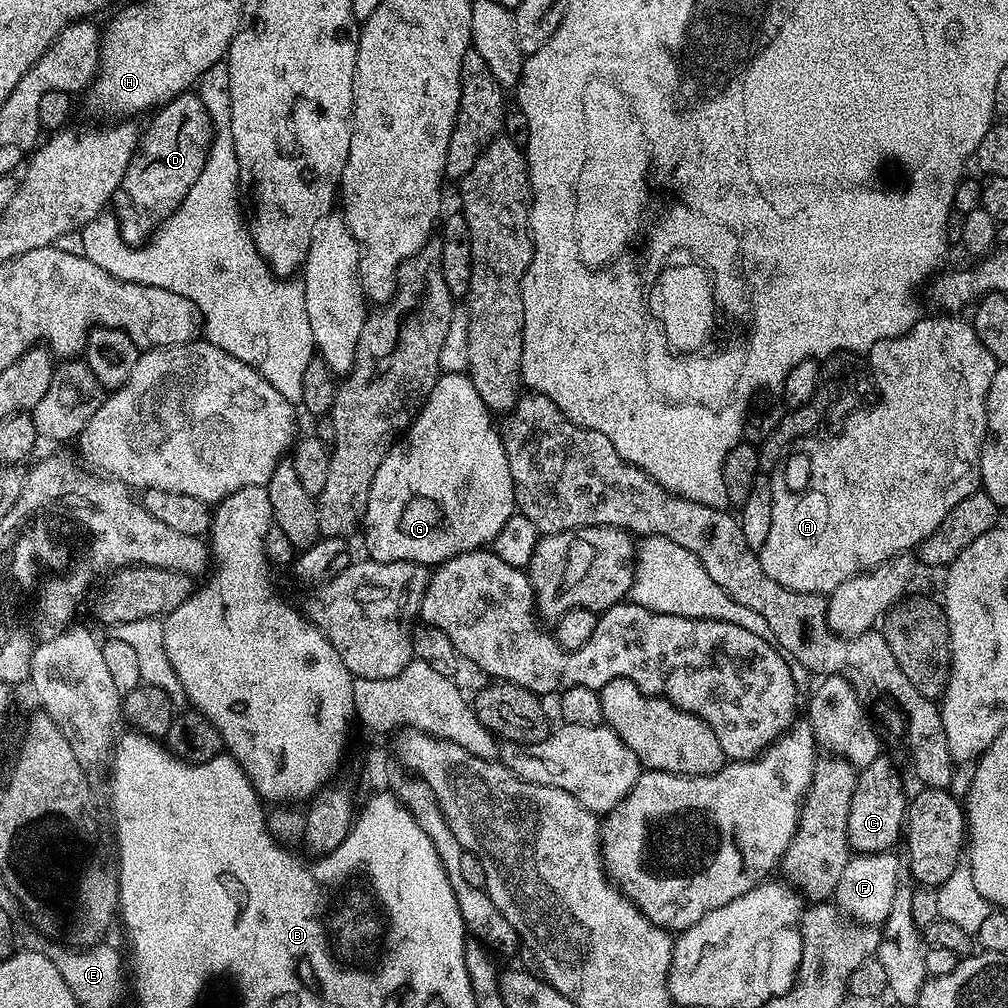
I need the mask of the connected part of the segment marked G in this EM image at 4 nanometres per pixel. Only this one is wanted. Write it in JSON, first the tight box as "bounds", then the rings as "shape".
{"bounds":[362,370,517,566],"shape":[[[457,370],[444,372],[438,377],[434,390],[430,390],[426,402],[420,408],[420,413],[412,421],[407,432],[403,433],[400,439],[392,445],[392,449],[388,451],[386,458],[382,458],[382,466],[378,466],[378,474],[374,474],[374,482],[370,486],[370,498],[362,525],[364,544],[368,547],[367,559],[376,560],[379,564],[435,566],[445,564],[447,560],[458,554],[475,552],[491,545],[492,541],[496,539],[498,530],[502,530],[502,526],[506,526],[508,519],[517,511],[514,482],[510,478],[510,462],[504,449],[502,432],[498,424],[495,424],[492,420],[495,420],[493,413],[489,412],[487,406],[482,402],[482,398],[478,398],[478,390],[474,390],[474,382],[471,376]]]}

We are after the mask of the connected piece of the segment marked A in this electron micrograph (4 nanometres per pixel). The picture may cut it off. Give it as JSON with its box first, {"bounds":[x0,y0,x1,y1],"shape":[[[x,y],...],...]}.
{"bounds":[758,314,998,594],"shape":[[[952,314],[936,315],[940,316],[934,317],[933,320],[921,318],[906,334],[880,340],[873,348],[868,349],[866,363],[878,365],[878,374],[884,384],[884,404],[880,404],[880,408],[876,408],[872,416],[860,416],[852,420],[848,432],[844,432],[840,440],[832,440],[832,444],[824,444],[824,448],[819,448],[813,454],[807,470],[798,470],[795,466],[781,467],[775,473],[777,476],[771,477],[774,510],[770,514],[770,534],[766,537],[764,545],[758,549],[758,555],[762,570],[766,570],[766,574],[770,574],[774,582],[795,592],[830,594],[851,576],[856,576],[859,572],[869,572],[871,568],[886,563],[891,556],[899,556],[915,549],[930,534],[934,534],[934,530],[938,530],[938,522],[942,522],[942,518],[946,518],[946,514],[950,514],[950,510],[954,510],[954,506],[958,506],[962,498],[966,498],[981,487],[980,451],[984,445],[984,436],[988,433],[986,398],[998,365],[994,354],[990,354],[990,350],[982,346],[978,334],[967,319],[956,320],[960,318]]]}

